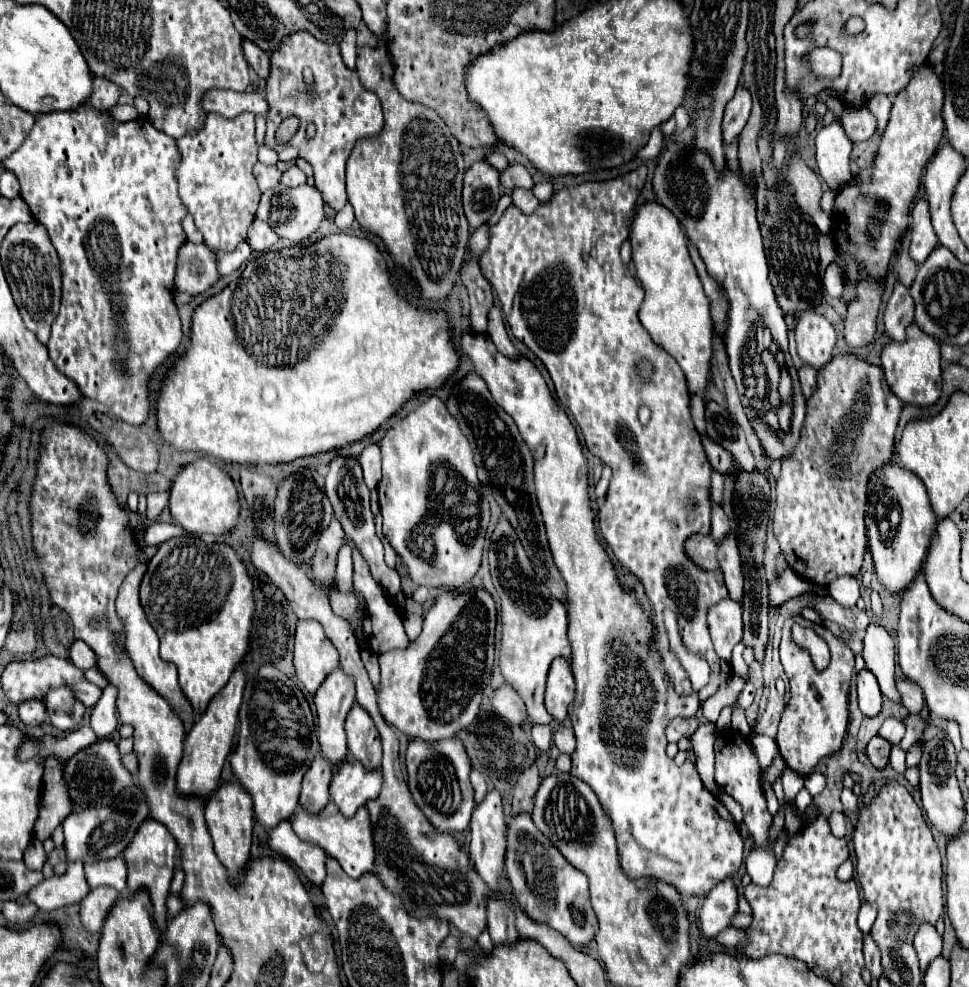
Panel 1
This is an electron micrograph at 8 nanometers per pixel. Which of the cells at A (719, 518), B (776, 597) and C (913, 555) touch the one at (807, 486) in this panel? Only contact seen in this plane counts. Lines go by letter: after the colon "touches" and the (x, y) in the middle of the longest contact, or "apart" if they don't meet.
A: apart
B: touches (800, 575)
C: touches (866, 500)

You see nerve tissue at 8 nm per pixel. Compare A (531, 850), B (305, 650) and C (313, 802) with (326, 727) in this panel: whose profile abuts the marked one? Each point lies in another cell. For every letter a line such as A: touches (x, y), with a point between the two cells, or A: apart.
A: apart
B: touches (325, 678)
C: touches (325, 759)

